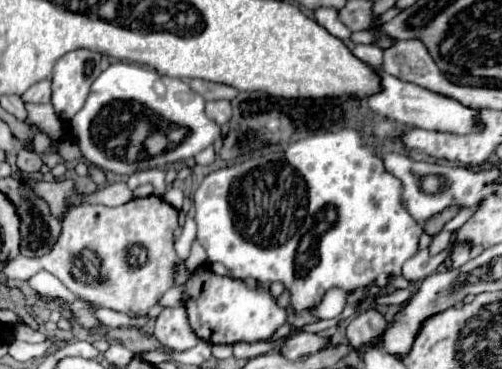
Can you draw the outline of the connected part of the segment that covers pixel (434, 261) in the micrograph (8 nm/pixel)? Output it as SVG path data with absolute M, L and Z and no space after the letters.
M420 250L418 254L414 254L412 258L408 258L402 266L402 276L410 282L416 280L424 280L426 276L434 274L438 270L440 264L444 264L446 260L446 252L438 254L438 256L428 256L428 250Z

